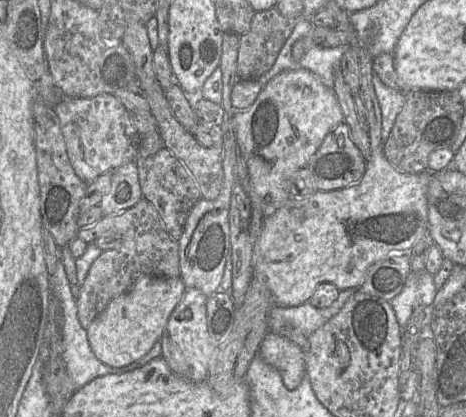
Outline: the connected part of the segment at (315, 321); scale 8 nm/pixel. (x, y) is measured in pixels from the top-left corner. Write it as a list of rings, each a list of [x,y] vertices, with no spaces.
[[[340,291],[337,299],[326,308],[316,308],[309,302],[298,306],[274,305],[269,311],[268,332],[278,334],[284,327],[295,327],[310,336],[341,310],[353,291]]]

